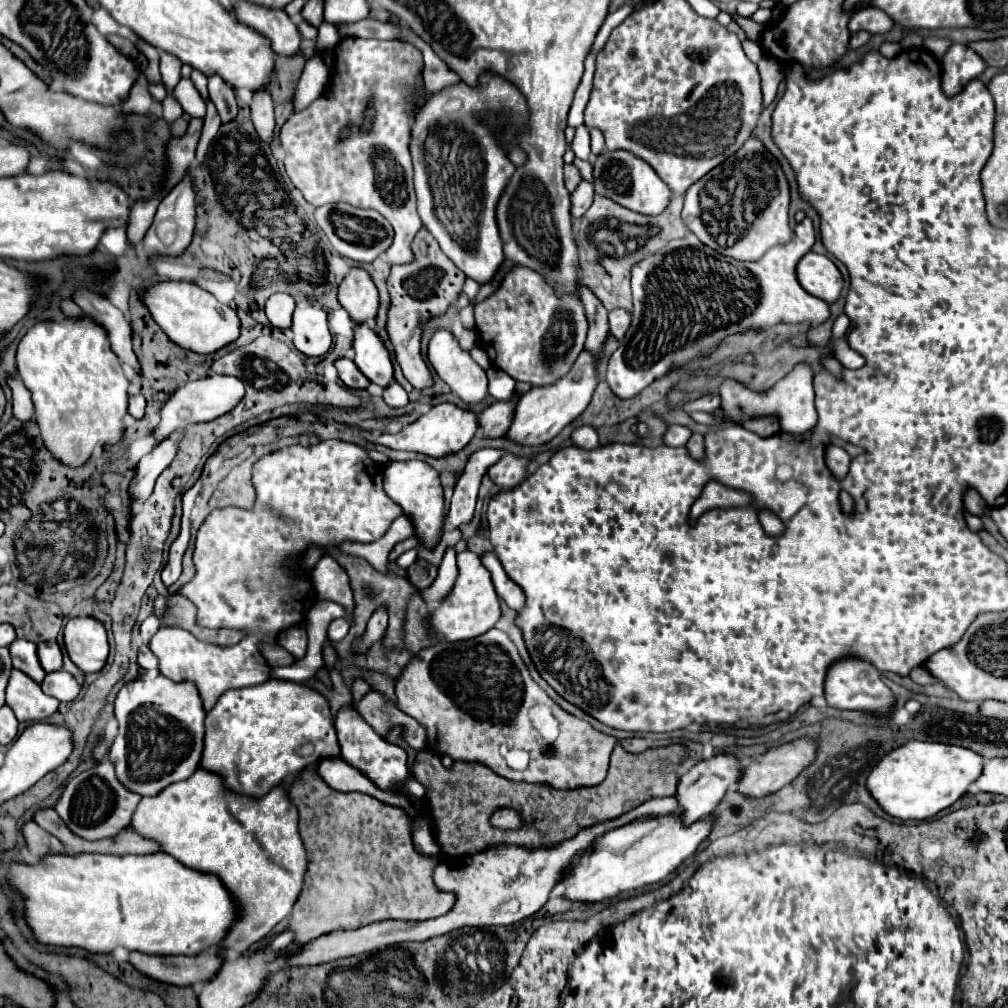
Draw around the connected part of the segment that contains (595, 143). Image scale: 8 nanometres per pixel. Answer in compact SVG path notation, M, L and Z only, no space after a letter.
M593 128L590 131L590 145L593 156L598 156L602 153L605 141L600 130Z

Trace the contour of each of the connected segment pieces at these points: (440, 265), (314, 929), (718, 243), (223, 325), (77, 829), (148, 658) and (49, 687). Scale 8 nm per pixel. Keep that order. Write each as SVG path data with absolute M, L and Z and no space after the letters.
M424 227L414 237L412 251L414 251L414 261L394 267L388 277L388 291L392 297L392 305L388 309L388 335L394 345L394 353L402 367L404 377L412 383L414 389L420 391L434 385L428 365L422 365L422 353L420 353L422 327L430 319L444 315L448 307L460 297L466 275L462 275L462 271L456 269L454 263L450 263L450 259L438 247L438 241Z
M306 769L302 771L292 787L290 801L298 807L300 823L298 831L302 835L302 843L308 853L308 869L304 887L294 903L288 929L294 933L292 943L302 945L318 935L326 935L336 929L358 929L370 925L374 921L384 919L402 919L402 921L426 921L448 913L454 905L454 895L438 893L432 883L432 871L436 867L436 859L418 855L412 845L412 823L408 815L392 805L386 805L378 799L372 799L364 793L340 793L330 789L322 777Z
M750 137L738 155L714 167L686 191L682 221L710 249L738 261L758 261L770 247L792 239L788 203L790 191L780 163L758 139Z
M186 281L158 283L146 291L144 303L152 313L154 321L170 337L170 341L182 349L200 355L212 355L240 337L240 319L236 311L220 303L212 293L208 293L206 289L194 283L186 283Z
M102 759L102 763L80 773L64 787L54 809L74 835L78 835L86 841L98 841L98 839L118 835L122 829L126 829L138 801L140 801L140 797L134 795L132 791L128 791L118 781L112 763L108 759Z
M144 643L144 647L140 649L140 655L138 655L138 665L142 667L142 669L158 669L158 659L150 653L150 649L146 647L146 643Z
M54 671L54 673L48 673L44 677L42 691L46 695L50 695L50 697L66 703L66 701L72 701L72 699L78 697L80 687L78 687L76 679L70 673L66 673L66 671Z

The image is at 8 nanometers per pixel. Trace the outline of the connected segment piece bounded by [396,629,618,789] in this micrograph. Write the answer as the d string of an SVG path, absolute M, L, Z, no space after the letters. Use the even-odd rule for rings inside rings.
M490 629L484 635L458 643L436 643L434 647L422 649L404 669L402 677L396 681L396 697L398 709L406 715L414 717L426 729L426 749L436 755L448 755L454 761L474 761L490 767L496 775L514 781L526 783L546 783L554 789L574 789L574 787L594 787L604 781L608 771L608 761L612 747L618 743L614 737L602 735L590 723L562 711L530 677L526 665L522 663L516 647L508 639L508 635L500 629ZM536 703L544 703L552 709L554 717L560 721L560 735L554 745L548 749L542 741L540 733L532 727L528 719L528 709ZM506 743L514 749L524 749L530 755L530 763L524 771L512 771L506 761L500 757L498 747ZM572 753L580 755L580 761L574 763L570 759Z

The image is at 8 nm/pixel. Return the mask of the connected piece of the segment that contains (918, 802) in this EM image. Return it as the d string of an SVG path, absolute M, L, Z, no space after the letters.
M908 741L884 755L870 769L866 789L890 817L902 821L924 821L958 801L970 783L982 773L982 763L984 757L958 745Z

